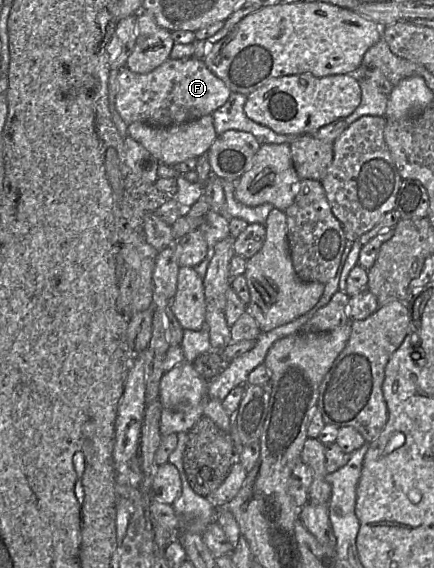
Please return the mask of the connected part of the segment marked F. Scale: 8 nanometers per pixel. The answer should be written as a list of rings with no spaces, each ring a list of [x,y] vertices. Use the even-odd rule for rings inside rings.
[[[169,58],[148,73],[135,73],[126,67],[120,69],[115,106],[127,126],[142,122],[154,127],[169,127],[212,115],[227,102],[231,93],[203,59]]]

